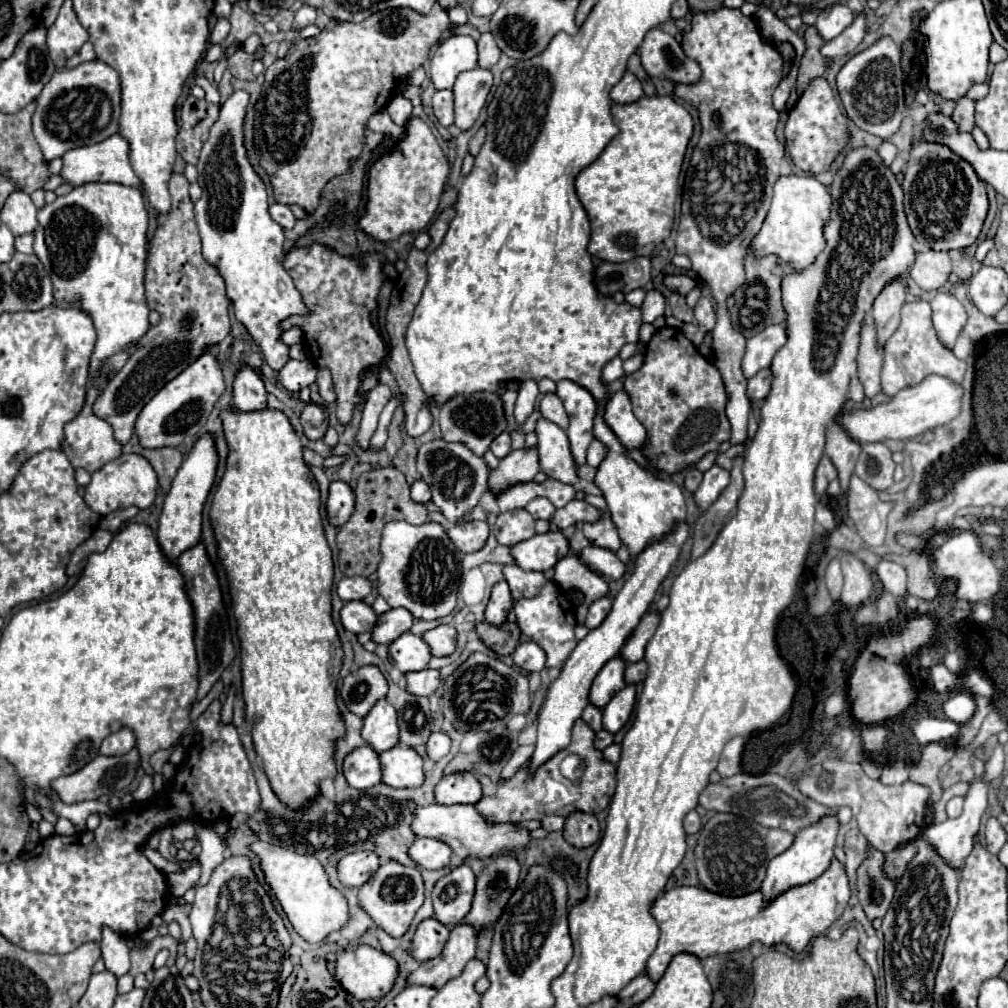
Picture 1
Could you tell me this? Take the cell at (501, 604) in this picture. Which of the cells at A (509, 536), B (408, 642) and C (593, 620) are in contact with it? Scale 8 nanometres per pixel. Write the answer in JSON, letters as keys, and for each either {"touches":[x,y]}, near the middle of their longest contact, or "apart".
{"A":"apart","B":"apart","C":"apart"}

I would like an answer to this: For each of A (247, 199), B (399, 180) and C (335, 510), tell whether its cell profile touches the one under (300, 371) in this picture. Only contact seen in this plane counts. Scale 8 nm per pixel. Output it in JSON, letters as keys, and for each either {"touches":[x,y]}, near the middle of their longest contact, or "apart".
{"A":{"touches":[284,366]},"B":"apart","C":"apart"}

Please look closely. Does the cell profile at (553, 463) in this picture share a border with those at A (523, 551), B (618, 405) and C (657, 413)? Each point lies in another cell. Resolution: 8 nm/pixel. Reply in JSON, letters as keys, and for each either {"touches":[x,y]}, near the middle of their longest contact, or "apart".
{"A":"apart","B":"apart","C":"apart"}

